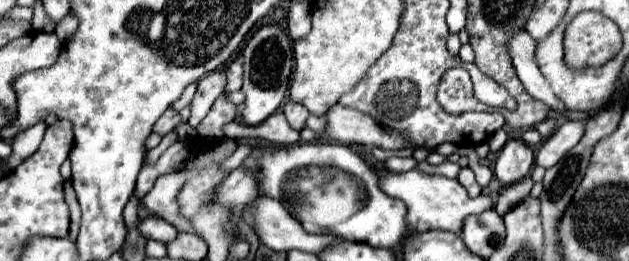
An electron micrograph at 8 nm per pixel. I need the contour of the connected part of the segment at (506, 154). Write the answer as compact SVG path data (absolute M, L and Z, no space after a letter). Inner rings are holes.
M512 139L498 153L498 159L494 165L494 175L504 187L508 187L508 185L522 181L530 173L532 163L534 163L532 149L524 141Z

